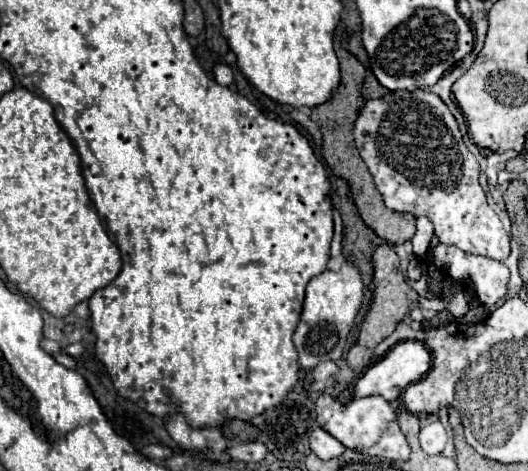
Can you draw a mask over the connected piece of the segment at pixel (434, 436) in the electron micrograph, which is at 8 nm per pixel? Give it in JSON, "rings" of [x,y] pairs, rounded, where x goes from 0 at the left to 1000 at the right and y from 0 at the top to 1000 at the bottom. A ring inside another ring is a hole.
{"rings":[[[824,892],[797,909],[794,934],[797,934],[797,951],[809,964],[835,964],[847,943],[847,913],[831,892]]]}

